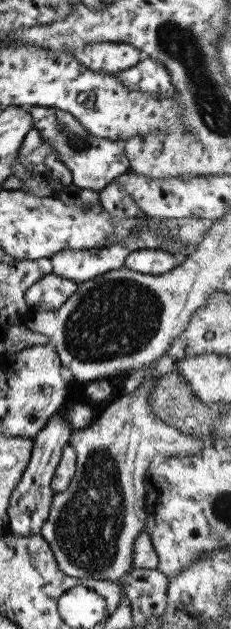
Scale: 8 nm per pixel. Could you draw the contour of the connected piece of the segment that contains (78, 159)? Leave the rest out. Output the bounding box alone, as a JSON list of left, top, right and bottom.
[24,105,129,191]

